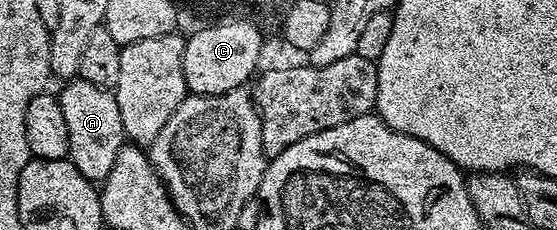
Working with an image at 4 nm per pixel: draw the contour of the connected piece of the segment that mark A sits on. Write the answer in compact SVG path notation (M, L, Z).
M73 77L58 91L62 114L66 117L66 130L70 132L68 158L72 160L82 177L93 181L103 181L114 169L119 151L126 146L126 136L122 129L122 113L118 113L118 101L111 90L94 85L90 81Z

